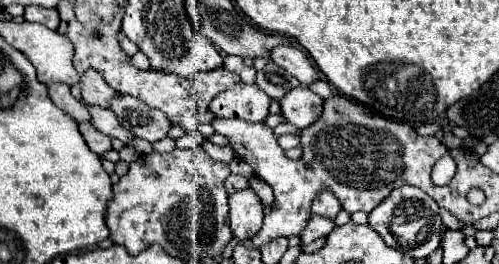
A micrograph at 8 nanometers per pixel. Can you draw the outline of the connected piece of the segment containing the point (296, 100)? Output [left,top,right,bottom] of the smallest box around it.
[280,86,322,130]

